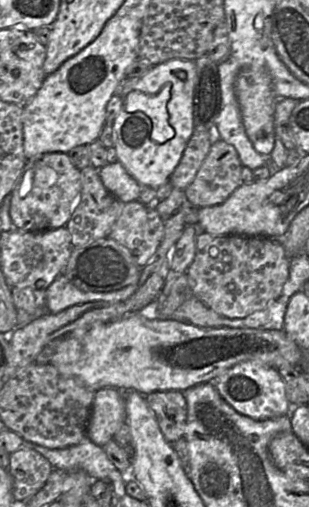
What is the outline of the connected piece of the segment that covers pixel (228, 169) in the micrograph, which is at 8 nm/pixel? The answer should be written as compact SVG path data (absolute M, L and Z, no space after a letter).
M217 139L195 179L185 189L187 203L197 208L222 204L242 186L242 168L235 147Z

